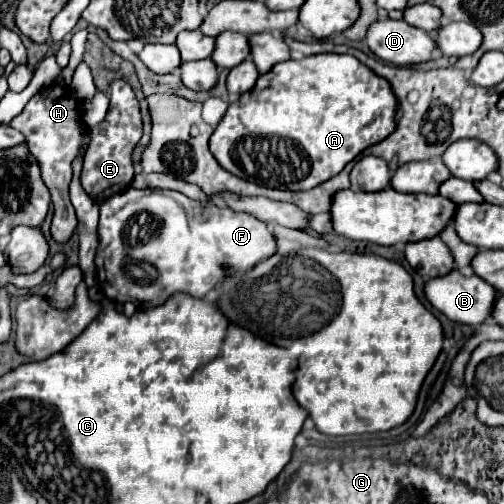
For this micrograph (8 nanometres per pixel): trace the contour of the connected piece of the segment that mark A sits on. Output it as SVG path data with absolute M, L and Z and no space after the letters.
M315 54L315 56L305 56L301 60L287 60L281 64L275 64L269 72L261 74L257 78L257 84L269 84L263 90L253 88L249 92L243 92L237 102L231 102L225 116L221 118L221 122L217 124L209 146L213 156L217 158L217 162L231 174L249 180L253 184L261 184L267 188L283 188L283 190L309 190L315 188L319 184L323 184L325 180L333 178L335 174L339 174L359 152L363 152L367 146L377 144L379 140L383 140L385 136L389 136L395 130L395 106L397 106L397 98L393 96L393 90L389 88L389 82L377 74L373 74L365 64L357 62L353 56L349 54Z

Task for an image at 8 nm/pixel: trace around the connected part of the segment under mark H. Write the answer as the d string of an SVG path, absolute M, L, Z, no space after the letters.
M51 84L49 88L43 88L27 102L25 110L19 116L15 116L15 120L11 120L11 126L25 136L29 152L37 158L41 166L41 176L51 192L55 208L51 234L57 242L65 242L77 228L75 210L69 200L69 180L73 180L73 160L77 156L85 156L91 140L91 134L87 132L85 122L81 118L81 102L77 100L77 96L69 86Z

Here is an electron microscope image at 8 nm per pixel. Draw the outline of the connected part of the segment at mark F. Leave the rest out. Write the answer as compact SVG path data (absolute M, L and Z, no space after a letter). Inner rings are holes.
M155 188L137 200L129 200L129 190L125 190L123 194L115 194L101 202L99 210L95 268L105 296L119 304L135 302L139 308L155 308L165 304L173 294L203 298L221 280L223 264L239 274L275 254L275 238L261 220L227 206L219 208L209 200L193 202L181 198L181 202L175 202L171 194L161 188ZM137 212L149 212L149 216L161 220L161 232L157 232L149 244L129 244L129 240L125 240L129 216L137 216ZM147 268L153 270L153 278L145 276Z

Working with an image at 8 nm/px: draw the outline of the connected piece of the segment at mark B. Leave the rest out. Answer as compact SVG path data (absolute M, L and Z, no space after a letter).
M459 270L447 272L445 276L437 276L423 286L425 298L431 302L433 308L443 312L449 320L461 322L461 324L481 324L493 308L495 302L495 288L489 286L479 276L463 276Z

